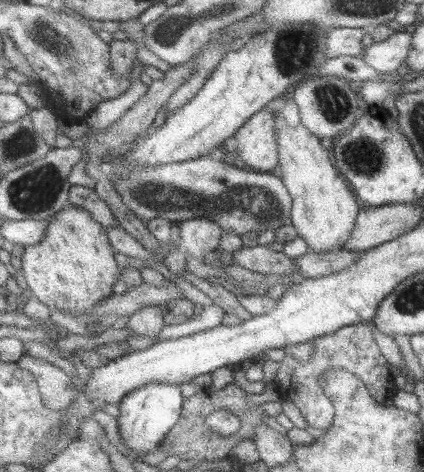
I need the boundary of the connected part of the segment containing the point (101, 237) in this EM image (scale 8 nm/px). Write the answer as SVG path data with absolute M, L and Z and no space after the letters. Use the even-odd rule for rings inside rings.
M73 205L51 216L47 222L48 228L42 242L25 247L21 257L22 282L30 291L31 296L37 298L47 308L51 307L53 311L57 309L61 313L75 317L91 315L101 303L105 303L105 299L113 297L113 285L117 283L122 272L115 259L108 228L99 223L90 211Z

